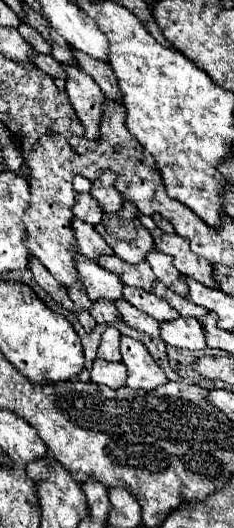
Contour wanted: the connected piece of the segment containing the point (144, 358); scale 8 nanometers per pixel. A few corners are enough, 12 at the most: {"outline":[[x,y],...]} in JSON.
{"outline":[[122,336],[120,354],[126,384],[146,392],[168,378],[146,346]]}

